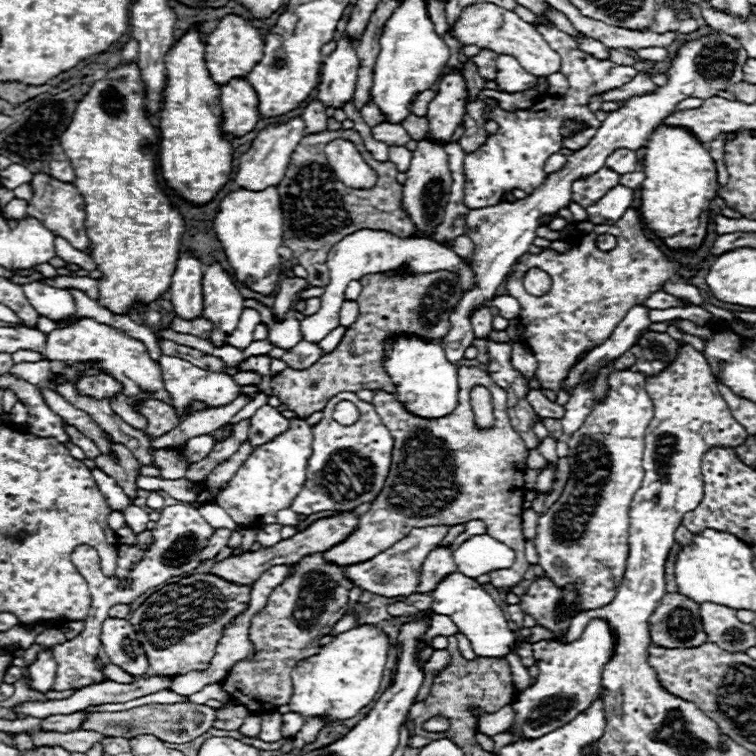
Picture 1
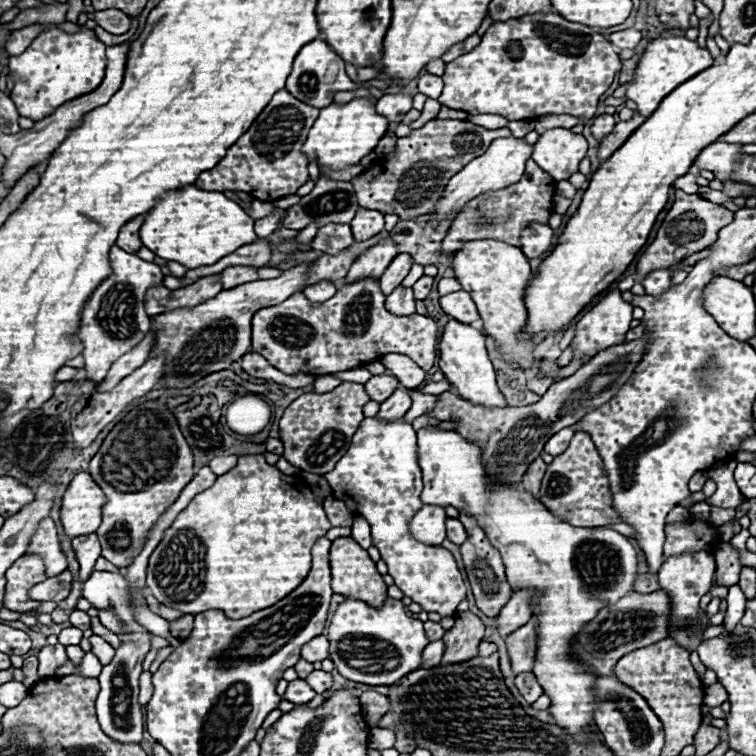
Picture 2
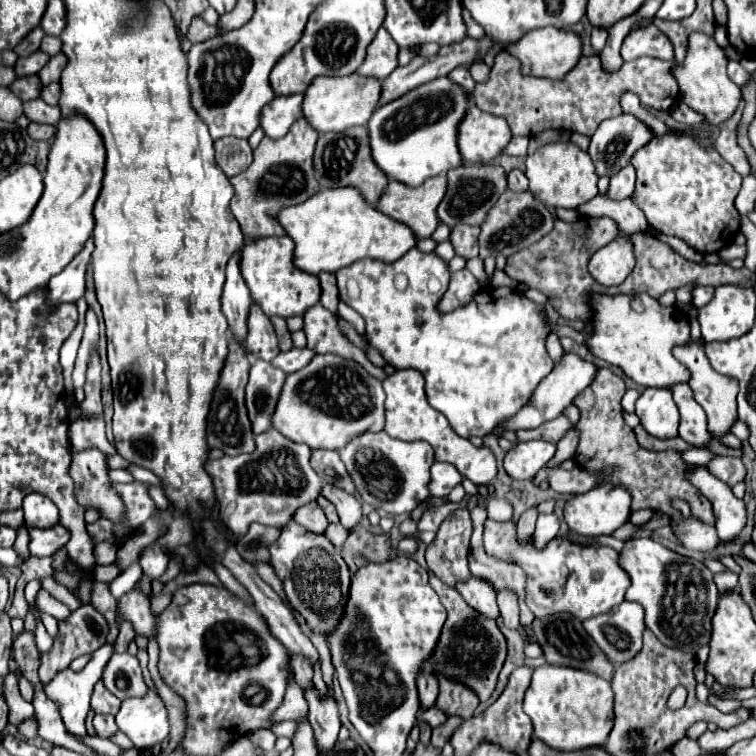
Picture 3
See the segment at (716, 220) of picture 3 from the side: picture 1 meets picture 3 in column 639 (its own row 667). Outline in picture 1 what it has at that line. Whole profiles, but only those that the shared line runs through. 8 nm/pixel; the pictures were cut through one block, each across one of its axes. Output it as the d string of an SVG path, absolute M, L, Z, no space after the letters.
M214 574L186 576L156 590L130 616L130 620L140 620L138 624L134 624L134 630L150 662L150 670L144 676L206 670L206 666L214 658L222 626L238 616L246 608L248 600L250 592L238 592L238 584L226 582Z

